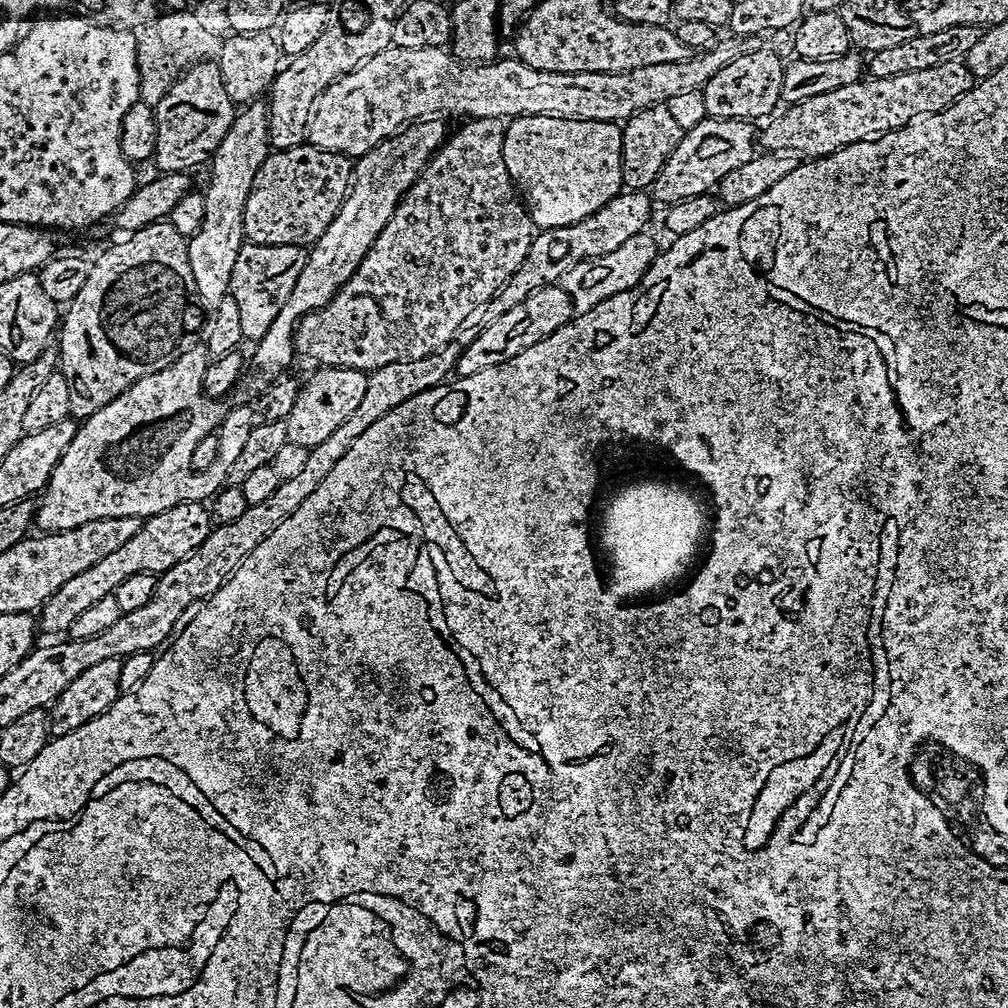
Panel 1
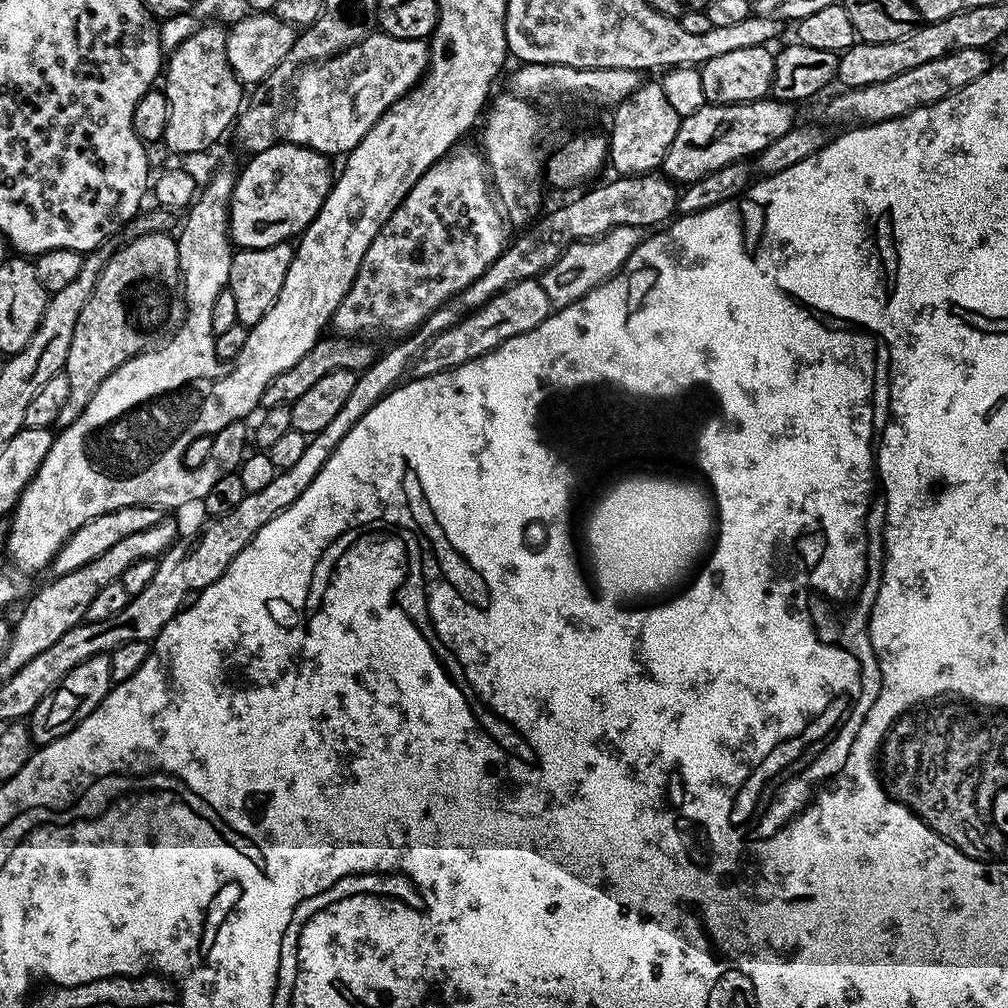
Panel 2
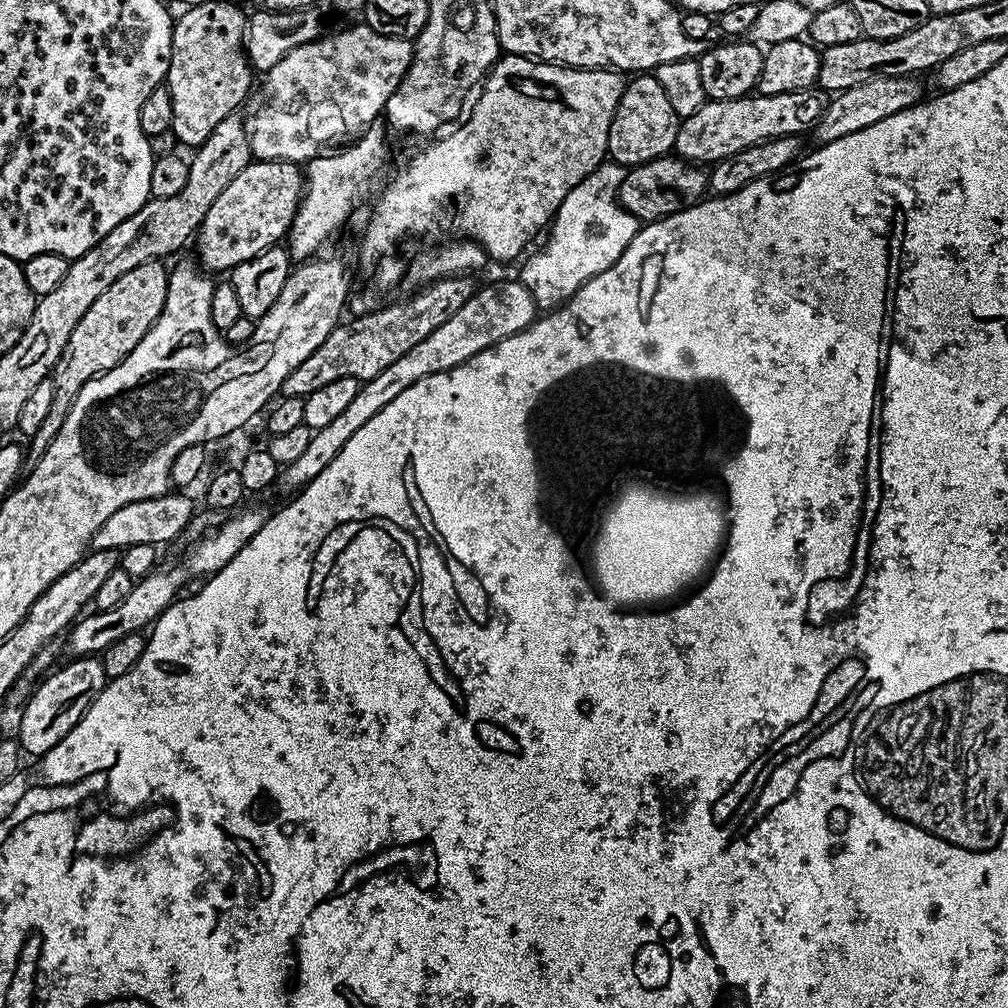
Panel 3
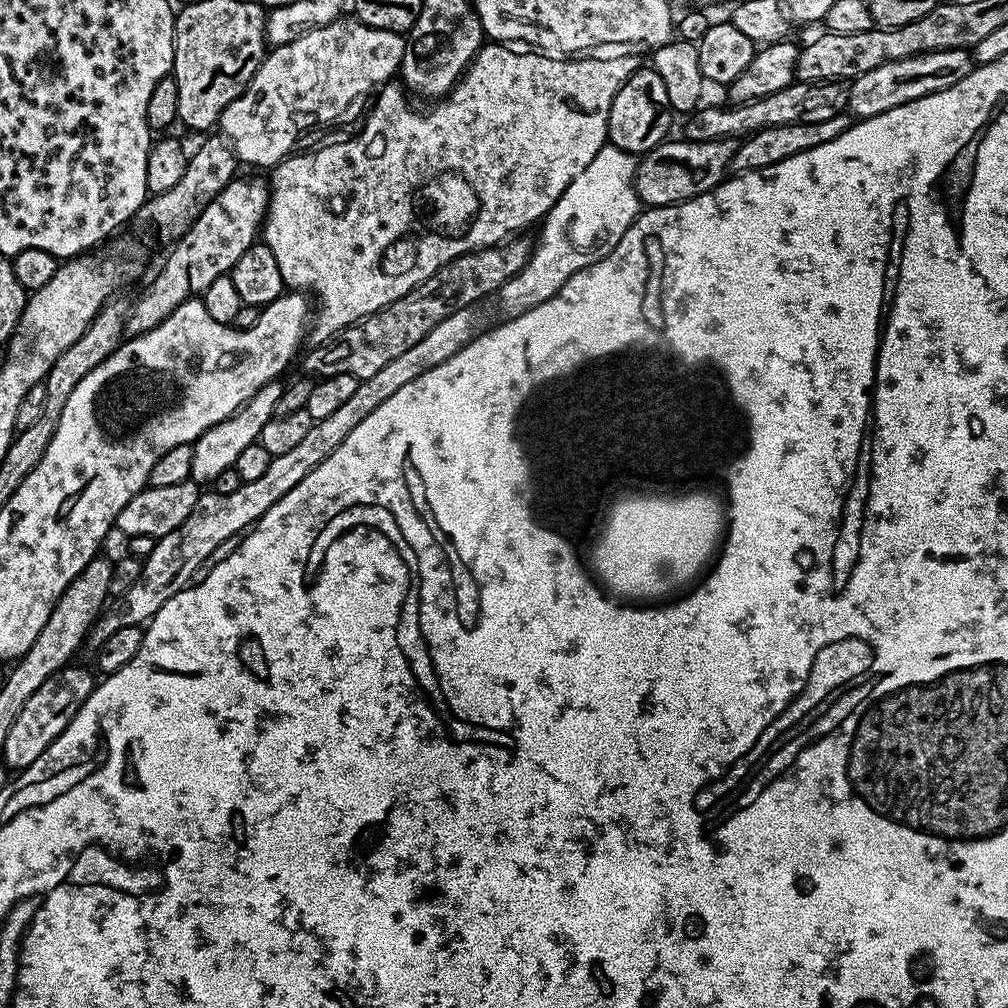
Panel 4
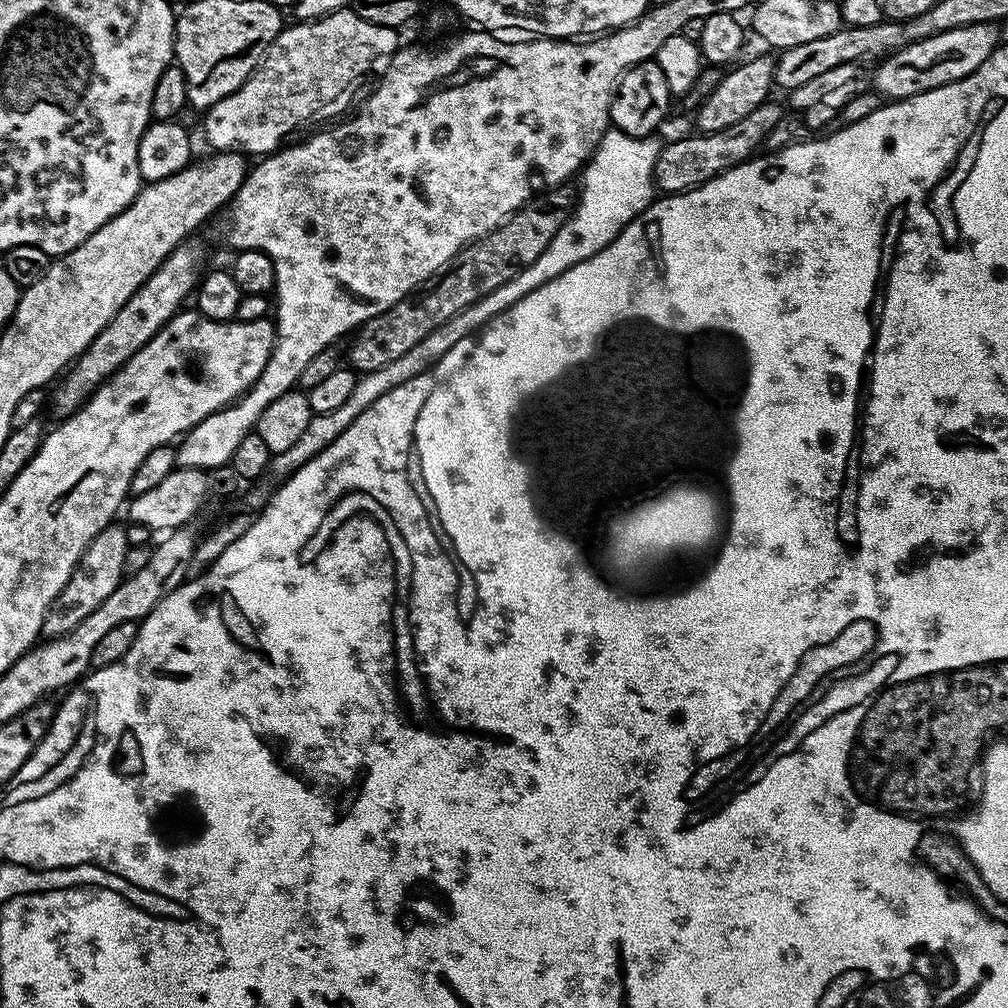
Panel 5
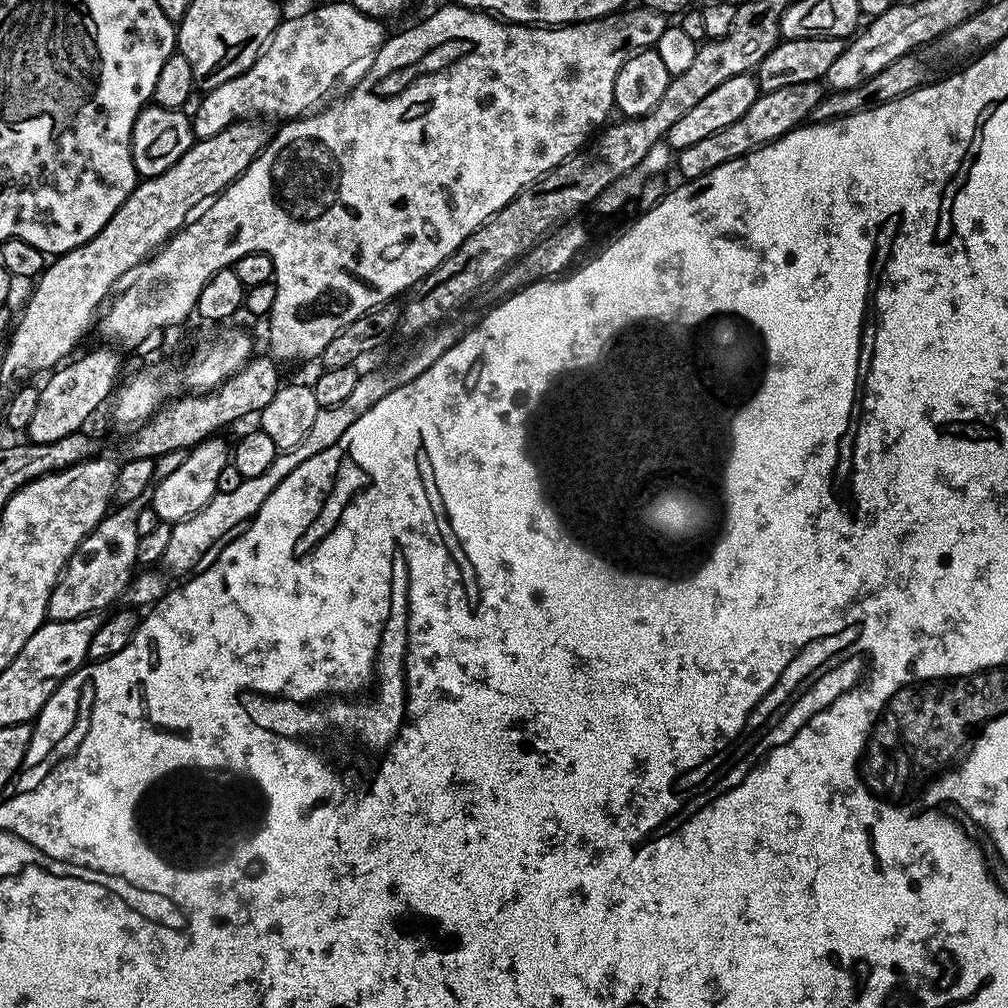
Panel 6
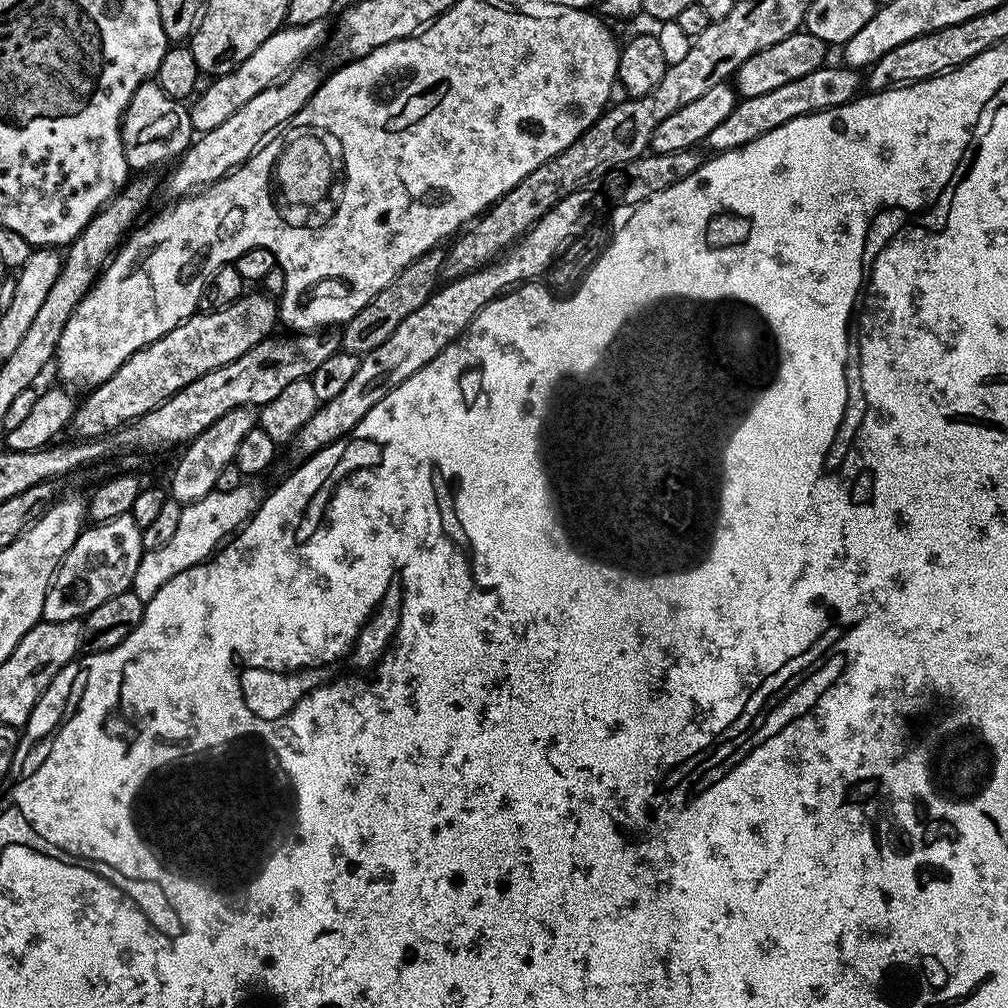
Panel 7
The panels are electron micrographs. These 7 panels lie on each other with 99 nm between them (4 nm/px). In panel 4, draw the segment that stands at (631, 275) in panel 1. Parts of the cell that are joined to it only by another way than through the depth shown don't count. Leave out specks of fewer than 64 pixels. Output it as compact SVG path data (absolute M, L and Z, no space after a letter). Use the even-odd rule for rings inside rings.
M610 143L604 144L602 150L594 154L590 166L586 166L570 186L566 186L562 198L554 202L544 217L539 229L540 241L535 241L528 264L500 287L501 317L513 320L526 314L526 310L534 310L534 306L554 298L554 294L558 294L574 274L606 258L614 246L622 242L622 234L630 230L642 211L636 193L637 163L633 153Z

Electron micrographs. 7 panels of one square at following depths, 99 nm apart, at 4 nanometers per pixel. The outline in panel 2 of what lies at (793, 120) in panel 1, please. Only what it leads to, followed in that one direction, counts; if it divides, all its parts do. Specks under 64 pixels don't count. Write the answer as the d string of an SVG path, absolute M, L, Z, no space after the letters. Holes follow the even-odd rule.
M982 48L958 50L957 52L946 54L942 58L934 58L934 62L926 62L922 66L914 66L914 70L906 70L906 74L898 74L886 82L878 82L877 84L862 86L861 88L840 90L840 93L825 106L824 116L829 121L824 120L829 125L844 124L840 126L848 126L853 122L859 122L861 125L878 124L881 120L893 120L899 116L905 116L906 113L914 111L915 108L933 104L950 94L954 94L958 90L962 90L966 86L970 86L970 82L974 82L974 78L982 78L982 74L986 74L994 63L993 57L990 58L988 55L989 53Z

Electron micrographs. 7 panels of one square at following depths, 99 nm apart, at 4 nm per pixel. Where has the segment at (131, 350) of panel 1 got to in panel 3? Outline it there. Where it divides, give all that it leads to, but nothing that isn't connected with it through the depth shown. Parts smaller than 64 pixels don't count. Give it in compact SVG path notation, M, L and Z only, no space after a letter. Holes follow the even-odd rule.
M148 260L142 266L134 266L134 270L126 270L126 274L122 274L110 290L99 294L86 314L82 315L52 368L50 379L54 386L54 398L42 426L38 426L36 433L27 441L25 465L36 464L42 454L46 454L58 430L62 430L62 422L66 422L66 414L70 414L70 406L82 386L100 373L118 366L118 362L122 362L122 358L126 358L126 354L130 354L130 350L134 350L134 346L138 346L138 342L142 342L144 335L152 329L162 314L168 293L169 269L162 265L160 260Z

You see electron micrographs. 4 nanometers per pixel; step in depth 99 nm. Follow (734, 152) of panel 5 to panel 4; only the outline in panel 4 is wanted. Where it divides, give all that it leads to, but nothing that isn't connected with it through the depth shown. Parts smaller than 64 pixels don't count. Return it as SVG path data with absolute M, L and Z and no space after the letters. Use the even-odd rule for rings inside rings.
M669 138L654 150L643 153L636 166L636 193L641 205L661 208L681 204L698 194L706 194L717 188L730 169L737 141L732 138L714 140L690 140Z

